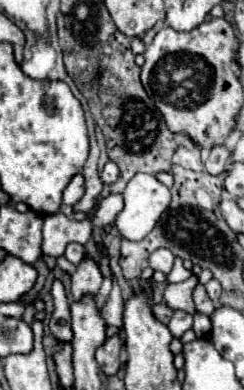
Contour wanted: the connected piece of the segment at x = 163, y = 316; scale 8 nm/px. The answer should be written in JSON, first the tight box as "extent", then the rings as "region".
{"extent":[152,303,174,325],"region":[[[166,303],[154,305],[152,311],[154,311],[154,317],[156,317],[160,323],[164,323],[164,325],[168,325],[168,321],[170,321],[170,317],[172,317],[172,313],[174,313]]]}

